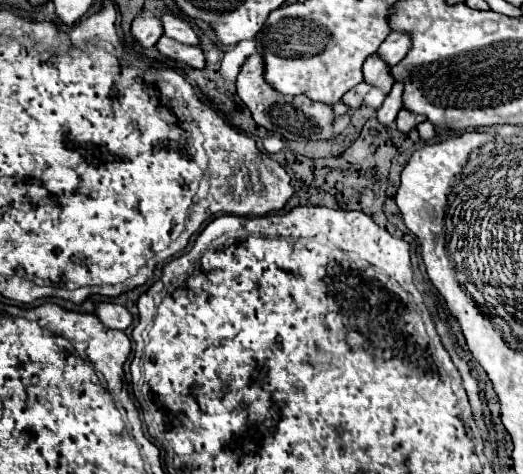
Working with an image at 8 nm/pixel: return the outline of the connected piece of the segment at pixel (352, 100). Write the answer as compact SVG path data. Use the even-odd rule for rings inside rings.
M360 83L356 89L352 89L352 91L348 91L343 97L342 101L350 107L352 110L358 109L365 95L370 91L370 85L364 85L364 83Z

